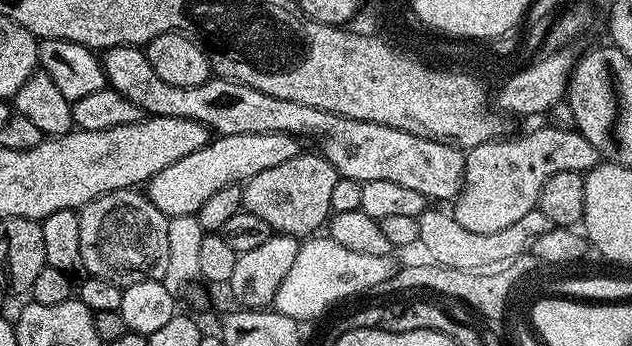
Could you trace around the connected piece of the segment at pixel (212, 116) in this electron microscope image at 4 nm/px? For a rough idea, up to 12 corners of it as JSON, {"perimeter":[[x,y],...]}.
{"perimeter":[[138,46],[107,85],[148,116],[320,138],[337,175],[455,199],[465,151],[229,78],[166,84]]}

